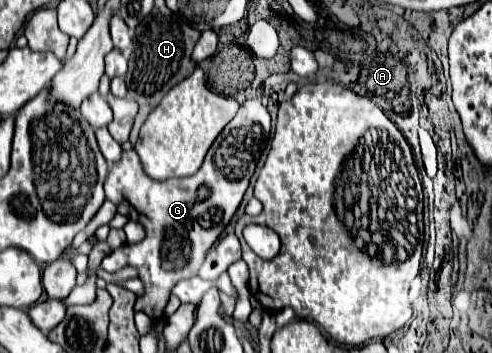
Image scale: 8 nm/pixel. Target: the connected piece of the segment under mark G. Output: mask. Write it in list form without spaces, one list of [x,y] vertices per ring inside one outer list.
[[[260,98],[246,100],[236,116],[218,134],[202,168],[188,178],[174,180],[152,180],[142,172],[140,158],[134,150],[122,152],[122,160],[108,168],[104,192],[108,200],[120,206],[120,212],[132,216],[132,220],[144,226],[144,240],[138,244],[120,246],[114,258],[104,258],[102,268],[106,272],[118,272],[124,266],[134,266],[138,278],[144,284],[142,296],[136,298],[136,310],[142,310],[154,320],[164,320],[168,296],[176,282],[196,276],[208,248],[218,240],[236,208],[242,202],[248,188],[250,176],[254,174],[256,160],[266,146],[270,134],[270,114]]]

